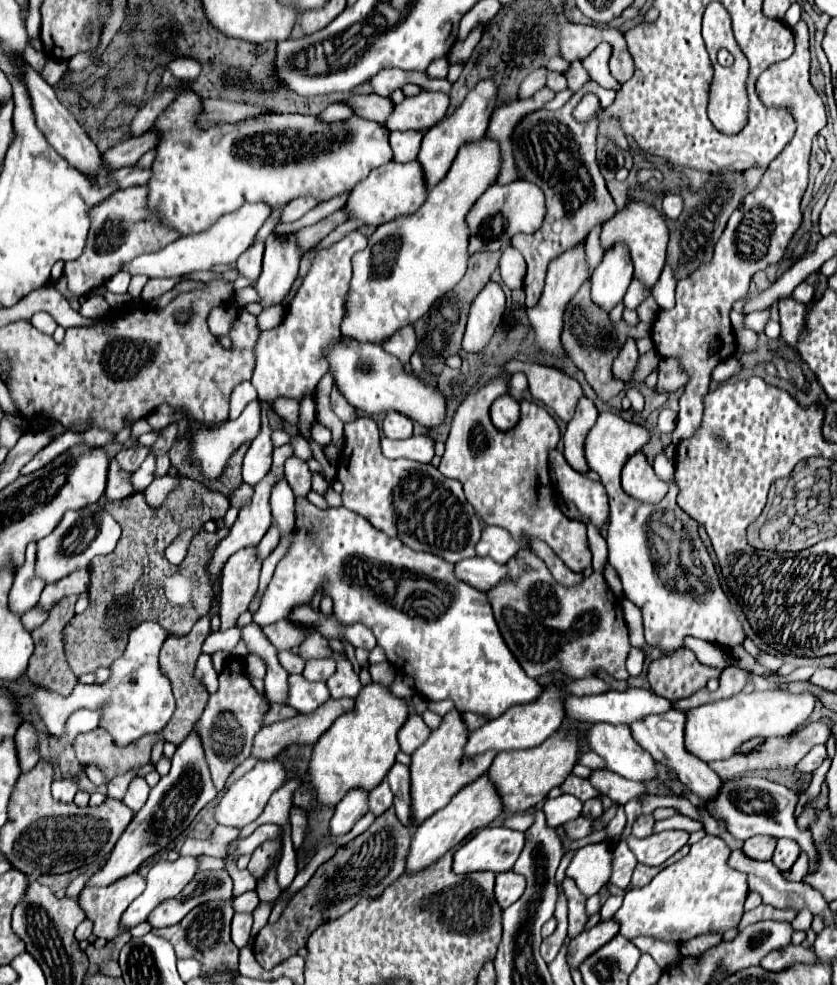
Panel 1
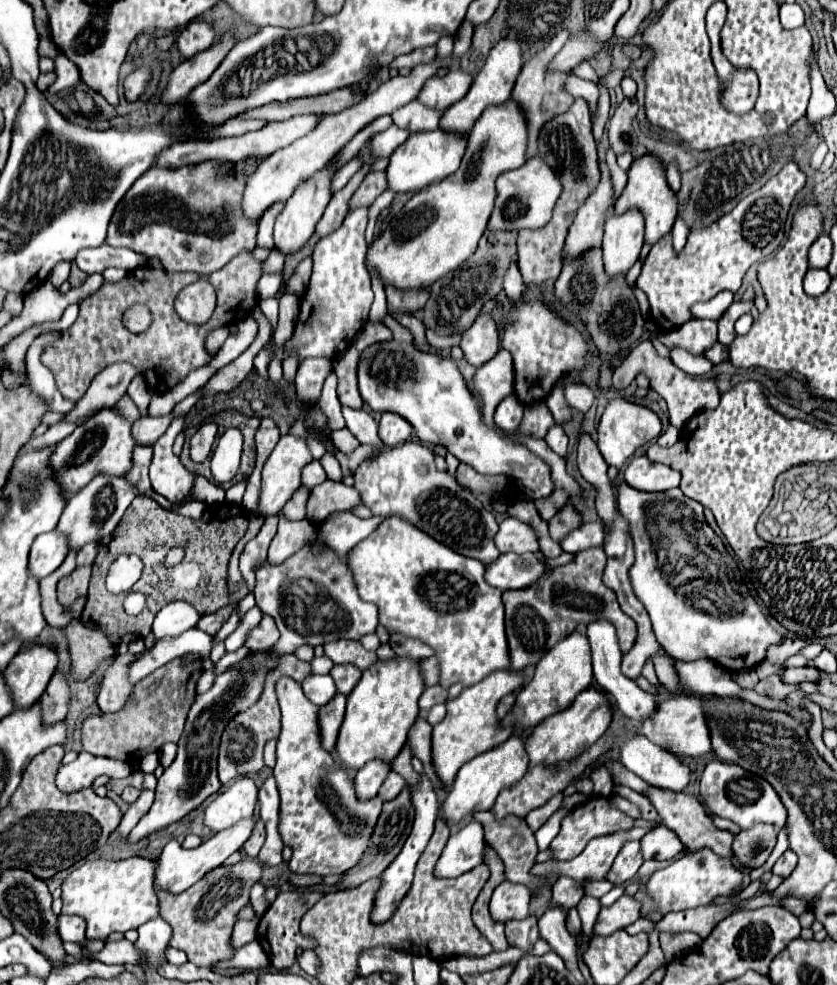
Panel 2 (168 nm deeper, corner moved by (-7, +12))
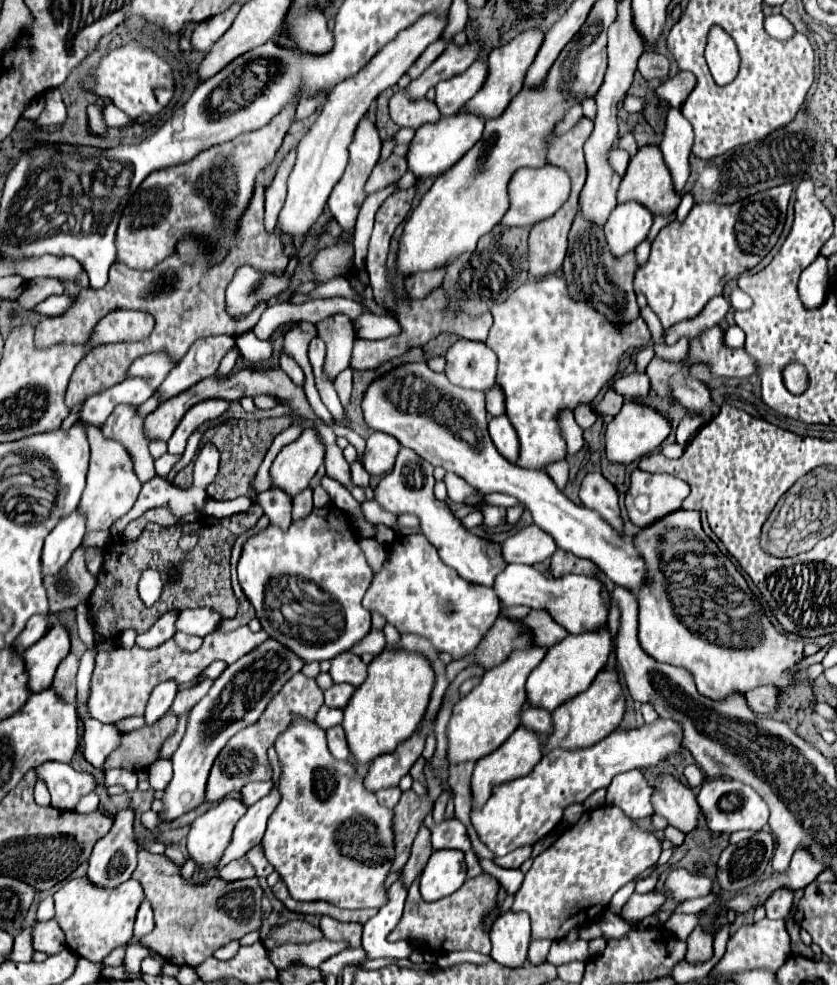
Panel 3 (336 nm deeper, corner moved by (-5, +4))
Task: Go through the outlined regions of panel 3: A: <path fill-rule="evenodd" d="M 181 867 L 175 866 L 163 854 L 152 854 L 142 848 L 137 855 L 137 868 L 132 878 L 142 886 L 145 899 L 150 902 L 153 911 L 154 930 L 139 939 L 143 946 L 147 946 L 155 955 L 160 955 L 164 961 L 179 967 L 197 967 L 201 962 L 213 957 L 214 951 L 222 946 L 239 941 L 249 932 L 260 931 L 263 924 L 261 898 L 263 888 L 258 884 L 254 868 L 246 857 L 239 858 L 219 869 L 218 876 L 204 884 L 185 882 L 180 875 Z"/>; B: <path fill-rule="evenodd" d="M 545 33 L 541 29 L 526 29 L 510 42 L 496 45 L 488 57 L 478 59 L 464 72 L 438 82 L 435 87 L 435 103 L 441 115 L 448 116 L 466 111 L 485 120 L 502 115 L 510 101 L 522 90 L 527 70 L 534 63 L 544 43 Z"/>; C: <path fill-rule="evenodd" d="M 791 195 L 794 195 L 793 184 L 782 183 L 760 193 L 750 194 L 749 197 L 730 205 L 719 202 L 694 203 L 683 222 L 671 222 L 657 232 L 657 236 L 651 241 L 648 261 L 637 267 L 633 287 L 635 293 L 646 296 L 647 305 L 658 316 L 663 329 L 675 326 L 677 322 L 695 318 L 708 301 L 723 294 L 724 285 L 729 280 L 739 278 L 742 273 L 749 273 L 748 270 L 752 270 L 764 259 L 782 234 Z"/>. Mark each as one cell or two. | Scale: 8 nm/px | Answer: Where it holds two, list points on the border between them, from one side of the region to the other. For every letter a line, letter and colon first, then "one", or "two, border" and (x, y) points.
A: two, border (217, 877), (226, 881), (255, 877)
B: two, border (486, 58), (488, 66), (487, 78), (483, 86), (461, 110)
C: one

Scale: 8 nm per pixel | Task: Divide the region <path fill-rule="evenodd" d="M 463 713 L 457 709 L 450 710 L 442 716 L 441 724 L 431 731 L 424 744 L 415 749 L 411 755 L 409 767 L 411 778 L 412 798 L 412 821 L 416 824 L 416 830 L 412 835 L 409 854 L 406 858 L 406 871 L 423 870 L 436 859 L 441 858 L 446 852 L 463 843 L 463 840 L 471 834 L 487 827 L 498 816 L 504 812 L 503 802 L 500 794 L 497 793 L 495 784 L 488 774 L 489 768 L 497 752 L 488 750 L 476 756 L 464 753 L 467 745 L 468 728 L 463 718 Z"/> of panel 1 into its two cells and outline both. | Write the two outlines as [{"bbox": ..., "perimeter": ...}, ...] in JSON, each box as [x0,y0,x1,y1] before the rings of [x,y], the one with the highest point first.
[{"bbox":[409,709,497,825],"perimeter":[[[457,709],[447,712],[445,716],[442,716],[440,726],[432,730],[425,743],[415,749],[415,752],[411,755],[409,771],[412,821],[416,825],[427,820],[428,816],[432,816],[441,808],[445,808],[451,798],[466,784],[470,784],[479,776],[488,773],[494,758],[497,757],[497,752],[493,750],[476,754],[476,756],[464,753],[468,739],[468,728],[462,715],[463,713]]]},{"bbox":[406,773,503,871],"perimeter":[[[485,773],[483,776],[479,776],[461,788],[445,808],[441,808],[432,816],[428,816],[427,820],[416,825],[406,858],[406,871],[423,870],[424,867],[431,865],[452,848],[461,845],[471,832],[487,827],[503,812],[501,796],[497,793],[489,774]]]}]

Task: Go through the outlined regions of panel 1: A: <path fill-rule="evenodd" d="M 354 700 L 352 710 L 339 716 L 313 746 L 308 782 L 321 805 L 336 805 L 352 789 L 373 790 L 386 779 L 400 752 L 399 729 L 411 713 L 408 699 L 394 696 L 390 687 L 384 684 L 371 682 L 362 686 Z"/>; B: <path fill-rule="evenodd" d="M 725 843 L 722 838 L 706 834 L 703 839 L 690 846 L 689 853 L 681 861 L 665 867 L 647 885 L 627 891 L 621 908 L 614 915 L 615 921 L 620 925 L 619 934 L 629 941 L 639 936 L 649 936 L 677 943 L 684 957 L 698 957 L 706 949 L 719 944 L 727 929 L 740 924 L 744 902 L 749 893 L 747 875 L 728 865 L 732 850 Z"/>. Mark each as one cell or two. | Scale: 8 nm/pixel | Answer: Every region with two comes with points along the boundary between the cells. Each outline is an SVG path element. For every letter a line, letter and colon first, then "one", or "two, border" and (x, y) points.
A: one
B: two, border (722, 933), (720, 931), (709, 931), (691, 937), (679, 944)

